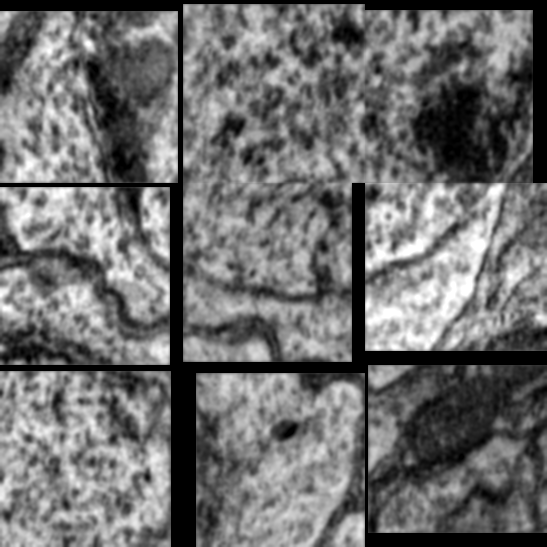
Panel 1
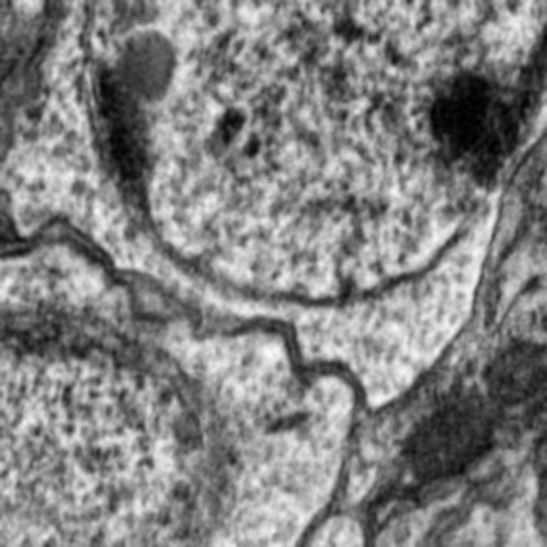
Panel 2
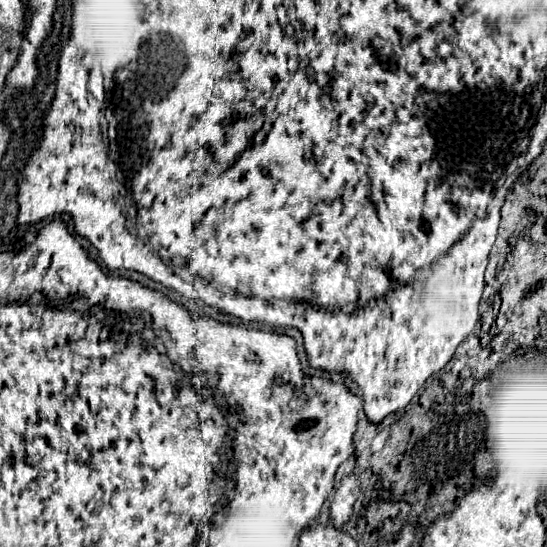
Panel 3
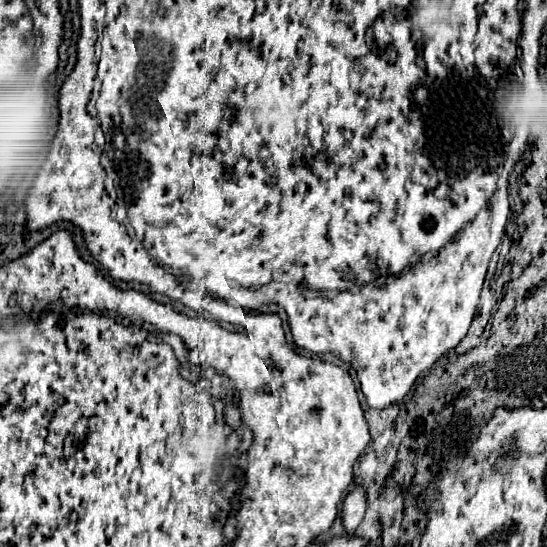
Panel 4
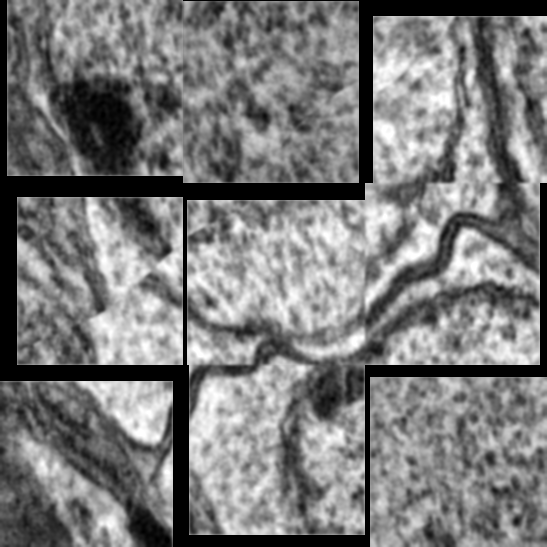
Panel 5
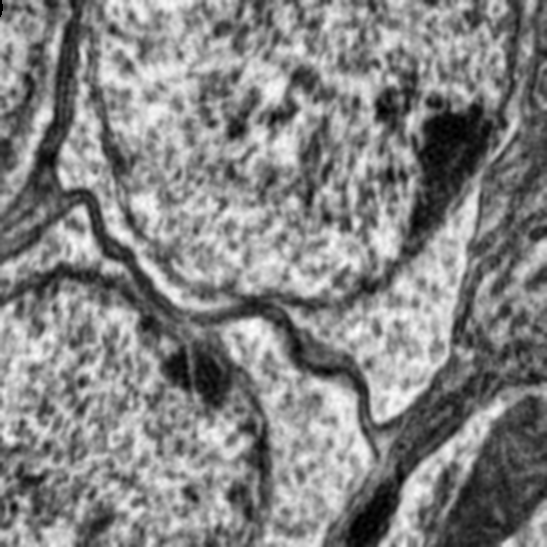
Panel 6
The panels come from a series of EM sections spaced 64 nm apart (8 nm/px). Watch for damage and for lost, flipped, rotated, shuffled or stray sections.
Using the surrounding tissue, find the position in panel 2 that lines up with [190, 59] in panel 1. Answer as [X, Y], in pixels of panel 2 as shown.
[183, 59]

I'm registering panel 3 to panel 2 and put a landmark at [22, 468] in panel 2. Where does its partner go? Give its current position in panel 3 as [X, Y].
[16, 467]

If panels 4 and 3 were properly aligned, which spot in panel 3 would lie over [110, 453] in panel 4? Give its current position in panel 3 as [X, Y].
[99, 440]

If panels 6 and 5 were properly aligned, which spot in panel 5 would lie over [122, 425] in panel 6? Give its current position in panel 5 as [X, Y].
[417, 445]

